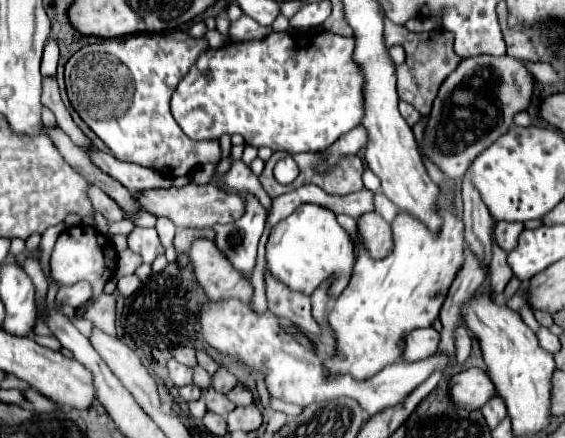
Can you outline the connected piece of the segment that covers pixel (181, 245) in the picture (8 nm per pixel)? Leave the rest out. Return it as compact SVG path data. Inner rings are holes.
M186 229L182 232L179 230L175 236L175 240L173 240L173 244L175 244L175 250L183 254L183 252L187 252L187 250L189 250L191 242L201 237L214 241L215 233L212 229Z

